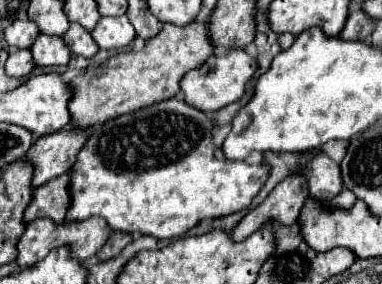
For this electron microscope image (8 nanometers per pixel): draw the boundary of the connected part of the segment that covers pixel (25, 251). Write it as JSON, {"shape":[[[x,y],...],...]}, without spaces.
{"shape":[[[40,218],[36,222],[30,222],[24,230],[24,234],[20,236],[18,240],[18,258],[16,258],[16,264],[20,268],[30,268],[34,266],[36,262],[44,260],[48,256],[50,250],[54,248],[60,248],[60,246],[68,246],[70,248],[70,254],[74,260],[86,260],[90,256],[94,256],[102,246],[104,242],[108,240],[108,224],[104,218],[86,218],[86,220],[80,220],[80,222],[70,222],[70,224],[62,224],[62,226],[56,226],[52,220],[48,218]]]}

